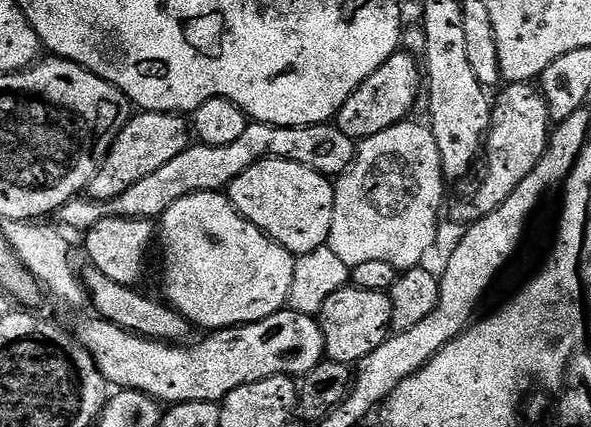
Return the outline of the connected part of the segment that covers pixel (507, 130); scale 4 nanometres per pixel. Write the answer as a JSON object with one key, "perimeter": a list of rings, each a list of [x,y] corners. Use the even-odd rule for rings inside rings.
{"perimeter":[[[533,82],[506,83],[498,93],[498,99],[496,95],[492,103],[490,130],[486,132],[484,140],[486,176],[483,177],[482,184],[479,185],[478,192],[474,195],[474,200],[467,207],[458,207],[454,211],[455,217],[462,222],[462,225],[475,223],[477,219],[482,219],[488,213],[492,213],[492,209],[504,205],[504,201],[508,201],[509,195],[512,194],[512,189],[516,189],[516,185],[520,185],[520,181],[524,181],[524,177],[528,177],[528,173],[532,173],[532,169],[536,169],[536,161],[540,161],[540,157],[544,157],[544,149],[550,143],[552,130],[550,110],[541,90]]]}

